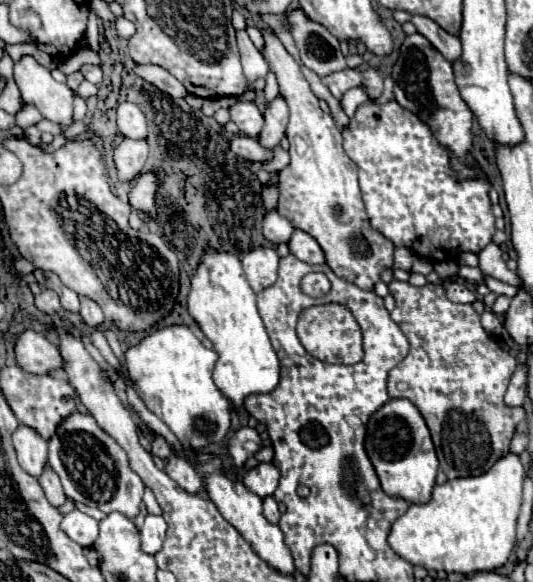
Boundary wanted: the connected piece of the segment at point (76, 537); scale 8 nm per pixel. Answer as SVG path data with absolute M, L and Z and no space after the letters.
M73 510L69 514L63 516L61 522L61 530L77 544L81 544L83 548L89 548L99 532L99 522L87 514L83 514L81 510Z

